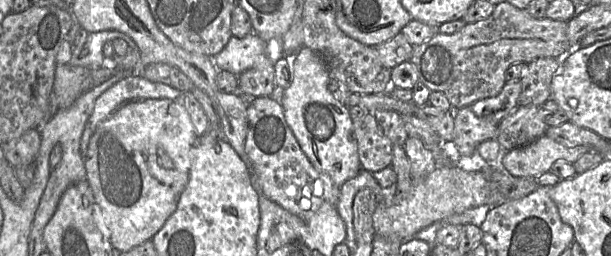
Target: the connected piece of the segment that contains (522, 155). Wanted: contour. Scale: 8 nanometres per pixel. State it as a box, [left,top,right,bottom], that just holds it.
[500,134,593,177]

